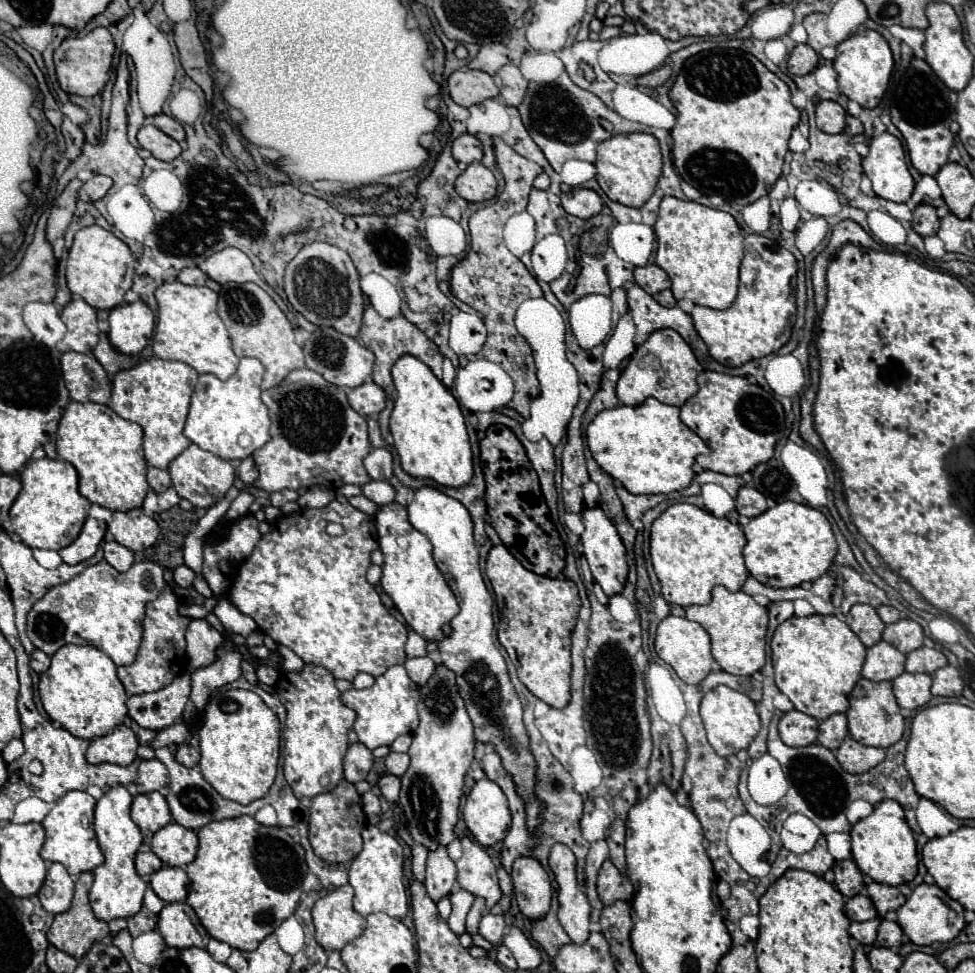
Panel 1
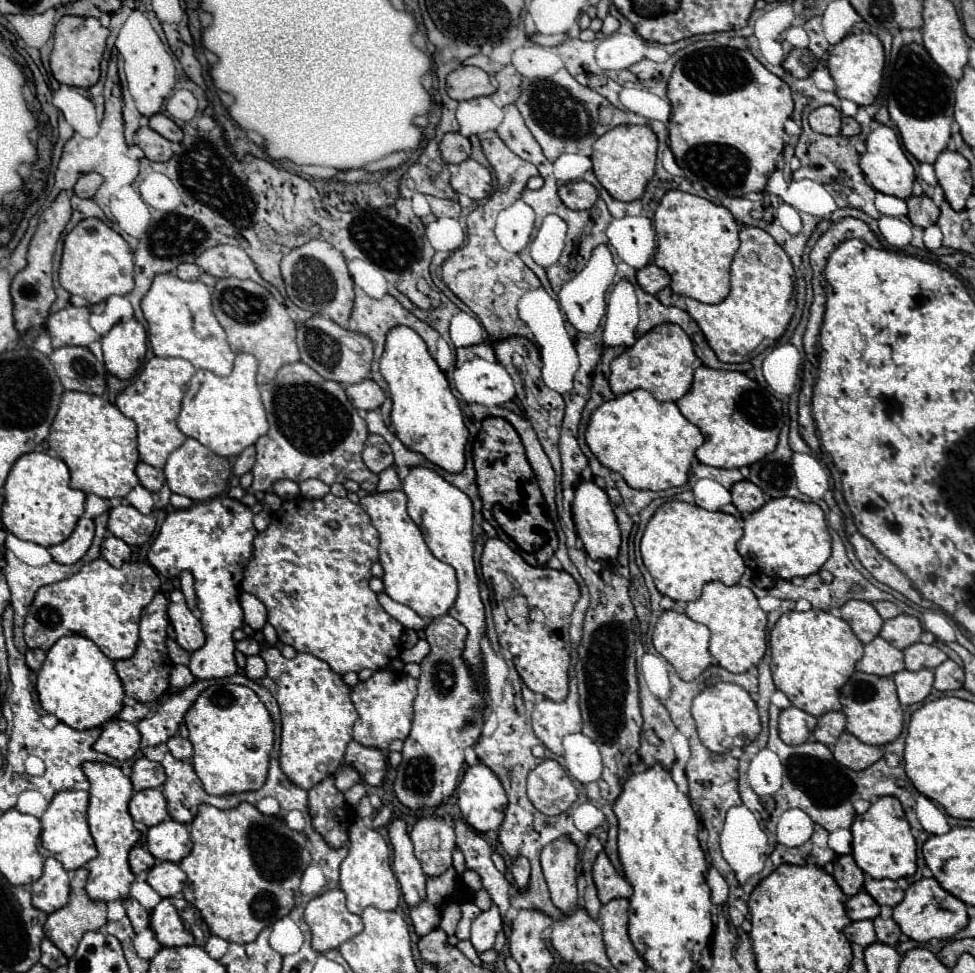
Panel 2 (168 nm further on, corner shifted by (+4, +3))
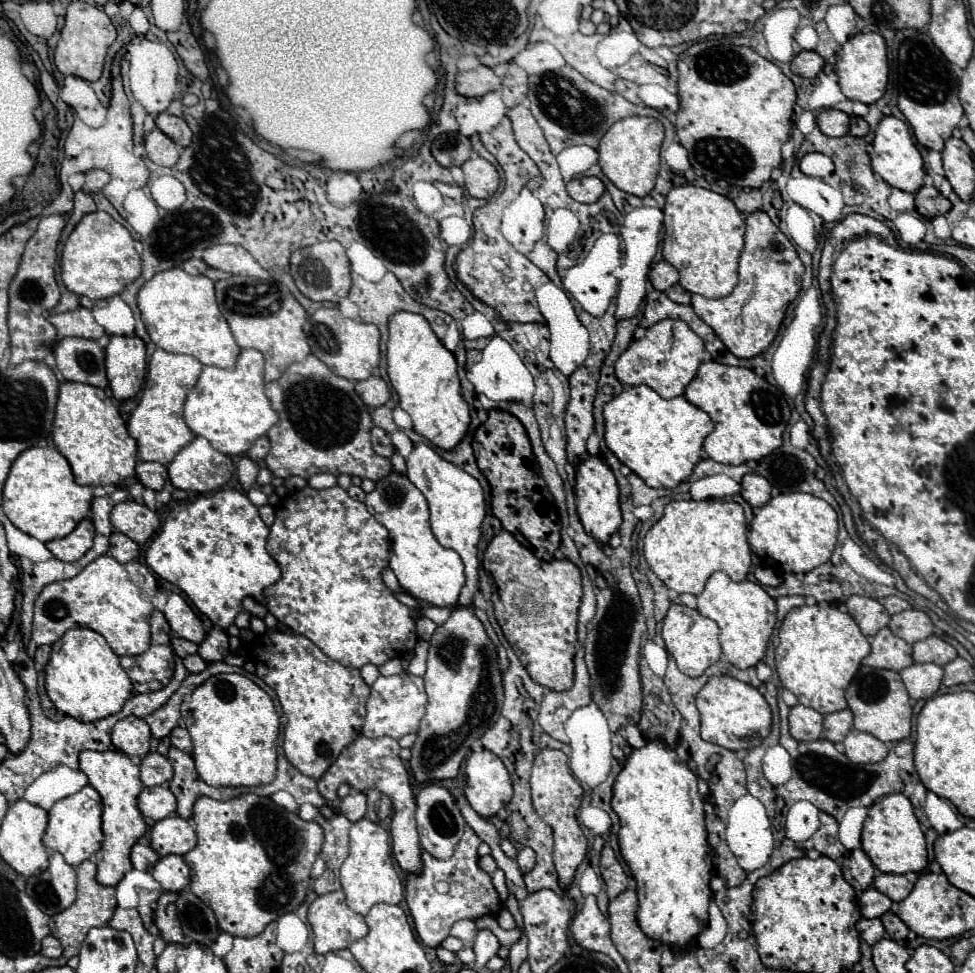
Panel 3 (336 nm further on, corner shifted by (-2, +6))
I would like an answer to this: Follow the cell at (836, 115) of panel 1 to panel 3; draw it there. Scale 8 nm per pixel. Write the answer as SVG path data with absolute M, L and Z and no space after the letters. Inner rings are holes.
M835 108L821 110L817 114L817 126L827 136L845 136L849 134L849 116Z

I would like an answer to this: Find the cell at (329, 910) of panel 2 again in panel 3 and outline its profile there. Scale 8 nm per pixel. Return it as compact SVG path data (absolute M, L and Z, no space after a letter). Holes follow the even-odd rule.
M343 890L317 896L309 906L307 920L315 934L317 954L343 950L367 934L365 918L349 910Z

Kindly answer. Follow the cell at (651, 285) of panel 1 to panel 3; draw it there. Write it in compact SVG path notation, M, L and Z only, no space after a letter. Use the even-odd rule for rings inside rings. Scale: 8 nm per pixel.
M659 262L651 268L649 272L649 280L651 280L651 286L659 292L665 292L667 288L671 288L673 284L679 282L679 272L667 264L667 262Z

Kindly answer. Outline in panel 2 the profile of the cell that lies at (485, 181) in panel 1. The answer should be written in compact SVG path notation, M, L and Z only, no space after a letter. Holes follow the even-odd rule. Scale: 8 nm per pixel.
M469 157L459 165L459 173L451 177L451 185L457 193L463 193L471 199L485 199L493 191L493 177L489 169Z

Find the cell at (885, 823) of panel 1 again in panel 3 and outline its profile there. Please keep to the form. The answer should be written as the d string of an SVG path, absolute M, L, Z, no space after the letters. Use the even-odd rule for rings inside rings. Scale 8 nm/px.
M889 794L869 806L869 816L861 832L861 848L875 864L879 872L885 874L907 874L923 872L927 866L927 846L919 822L913 814L913 806L903 794Z

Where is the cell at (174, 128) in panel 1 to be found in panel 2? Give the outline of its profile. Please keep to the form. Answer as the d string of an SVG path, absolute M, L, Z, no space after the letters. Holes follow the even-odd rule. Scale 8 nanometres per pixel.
M157 113L157 115L149 117L149 127L153 131L157 131L159 135L163 135L165 139L173 141L173 143L179 143L183 139L183 131L169 117L165 117L163 113Z

